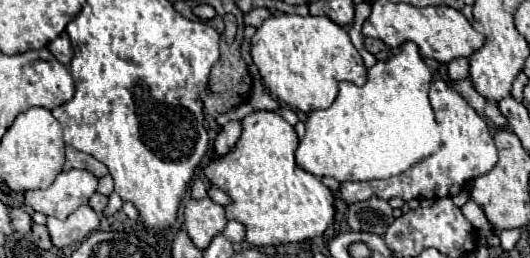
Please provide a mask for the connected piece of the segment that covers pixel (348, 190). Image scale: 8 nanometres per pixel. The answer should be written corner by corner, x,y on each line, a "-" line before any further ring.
434,81
430,85
430,103
436,113
436,121
444,135
444,145
438,153
432,157
420,161
416,167
408,169
402,175
390,177
386,181
346,181
340,187
340,197
346,205
352,205
356,201
364,201
370,197
380,199
392,199
400,197
404,201
410,199
442,199
442,197
454,197
464,189
464,185
476,177
482,177
490,173
498,161
498,151
494,147
492,133
488,131
488,125
484,119
464,101
464,97
452,89
446,81

